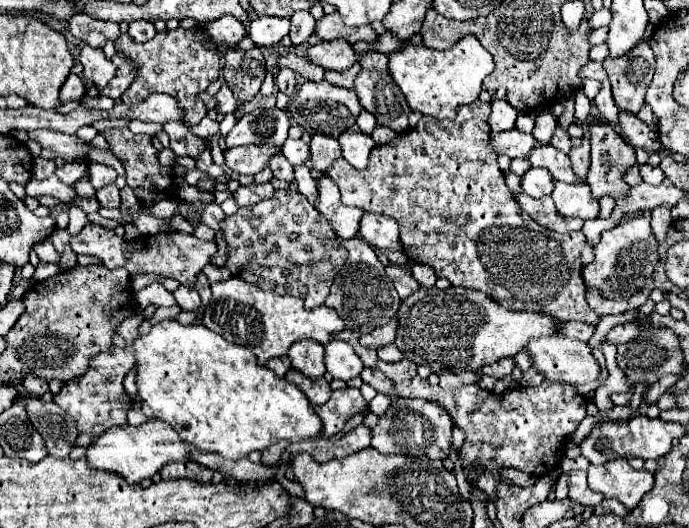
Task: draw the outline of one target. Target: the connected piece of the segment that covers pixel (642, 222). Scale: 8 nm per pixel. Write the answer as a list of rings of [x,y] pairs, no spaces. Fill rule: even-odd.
[[[639,214],[631,222],[601,234],[599,244],[595,246],[593,262],[583,266],[583,278],[589,290],[599,290],[603,298],[609,300],[627,300],[641,290],[645,280],[655,272],[655,266],[659,264],[659,248],[649,222],[651,214]]]

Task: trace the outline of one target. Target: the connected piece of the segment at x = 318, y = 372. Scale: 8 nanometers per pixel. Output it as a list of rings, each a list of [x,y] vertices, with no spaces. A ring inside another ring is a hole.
[[[311,340],[295,342],[295,346],[291,346],[287,356],[291,358],[295,370],[303,372],[313,380],[323,378],[325,364],[323,364],[323,346],[319,346],[319,342],[311,342]]]

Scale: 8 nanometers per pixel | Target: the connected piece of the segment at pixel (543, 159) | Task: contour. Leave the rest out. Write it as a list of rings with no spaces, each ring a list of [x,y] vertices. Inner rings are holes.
[[[537,144],[535,150],[531,150],[531,154],[529,154],[529,162],[531,162],[531,166],[547,168],[551,172],[551,176],[557,180],[563,180],[569,184],[577,182],[577,176],[571,170],[569,156],[555,150],[551,144]]]

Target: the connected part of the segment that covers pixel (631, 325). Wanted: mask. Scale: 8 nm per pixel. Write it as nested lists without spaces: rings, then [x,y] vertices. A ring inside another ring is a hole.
[[[625,322],[625,324],[615,326],[615,328],[603,338],[603,342],[611,342],[611,344],[615,344],[615,346],[617,346],[617,344],[625,344],[625,342],[637,338],[637,336],[639,336],[639,330],[641,330],[639,324],[635,324],[635,322]]]

